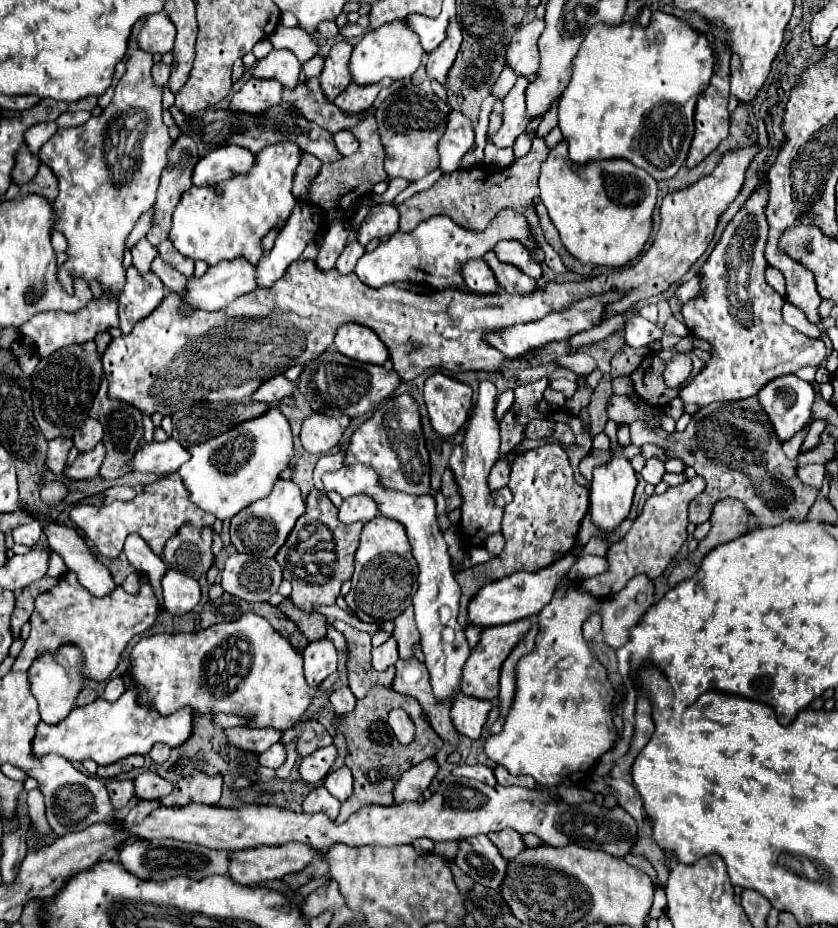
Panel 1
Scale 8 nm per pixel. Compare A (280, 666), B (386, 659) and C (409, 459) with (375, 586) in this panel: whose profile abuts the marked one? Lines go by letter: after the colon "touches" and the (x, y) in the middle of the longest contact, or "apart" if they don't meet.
A: apart
B: apart
C: apart

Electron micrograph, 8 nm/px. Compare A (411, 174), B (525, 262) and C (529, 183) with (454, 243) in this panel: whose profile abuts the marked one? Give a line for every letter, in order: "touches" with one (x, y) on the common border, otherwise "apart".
A: apart
B: touches (530, 253)
C: touches (462, 225)

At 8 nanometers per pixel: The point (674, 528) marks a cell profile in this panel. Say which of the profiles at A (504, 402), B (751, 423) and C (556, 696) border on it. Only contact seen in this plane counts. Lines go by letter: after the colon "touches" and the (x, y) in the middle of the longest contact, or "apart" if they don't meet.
A: apart
B: touches (695, 496)
C: touches (588, 592)

